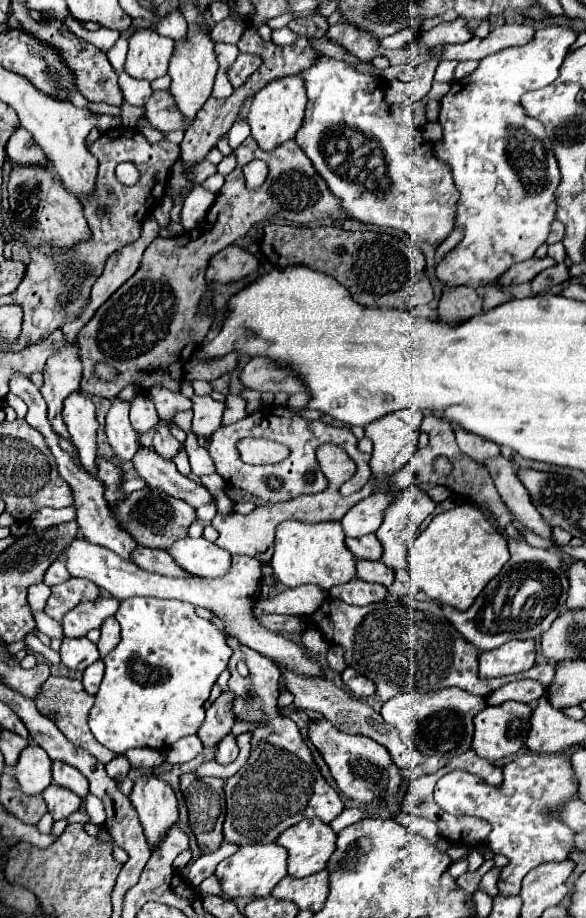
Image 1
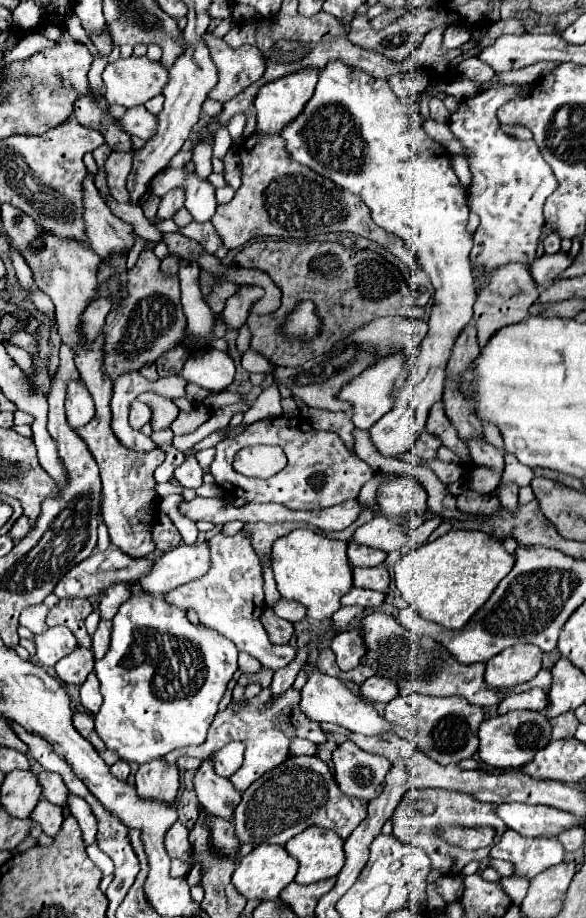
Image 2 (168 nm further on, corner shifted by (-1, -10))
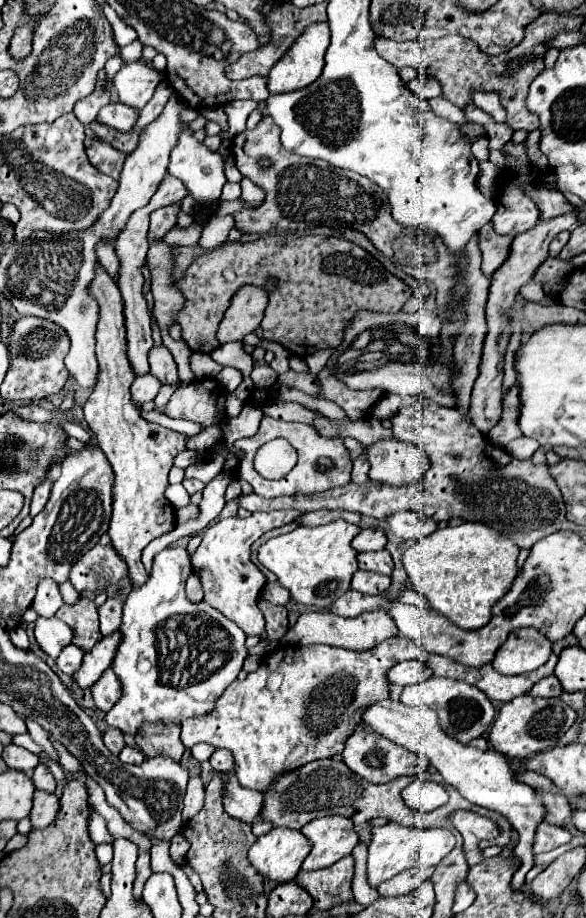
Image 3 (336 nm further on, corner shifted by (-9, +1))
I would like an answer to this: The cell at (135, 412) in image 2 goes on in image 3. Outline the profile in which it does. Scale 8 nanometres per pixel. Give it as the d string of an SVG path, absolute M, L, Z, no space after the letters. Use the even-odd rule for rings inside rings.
M150 373L146 377L136 377L132 383L132 399L136 405L154 401L158 391L160 391L160 381L156 377L152 377Z

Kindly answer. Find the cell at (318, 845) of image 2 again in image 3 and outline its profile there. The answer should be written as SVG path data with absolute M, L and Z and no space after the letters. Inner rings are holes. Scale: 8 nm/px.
M332 815L306 823L302 835L312 843L312 851L302 863L304 871L316 871L334 865L338 859L352 853L358 845L358 833L350 819Z

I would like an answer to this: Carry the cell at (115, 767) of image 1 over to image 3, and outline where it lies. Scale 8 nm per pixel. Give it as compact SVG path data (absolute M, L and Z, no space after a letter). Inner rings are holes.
M124 747L118 757L120 757L120 761L134 763L134 765L140 765L144 761L144 755L138 749L134 749L134 747Z

